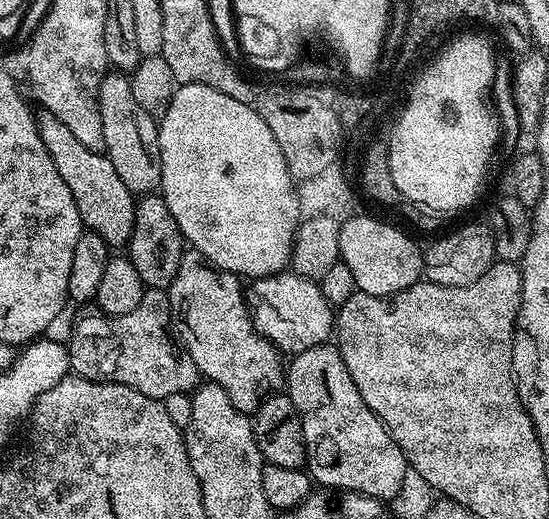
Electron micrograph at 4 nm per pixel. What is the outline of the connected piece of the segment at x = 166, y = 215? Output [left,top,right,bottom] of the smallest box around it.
[126,194,186,290]

